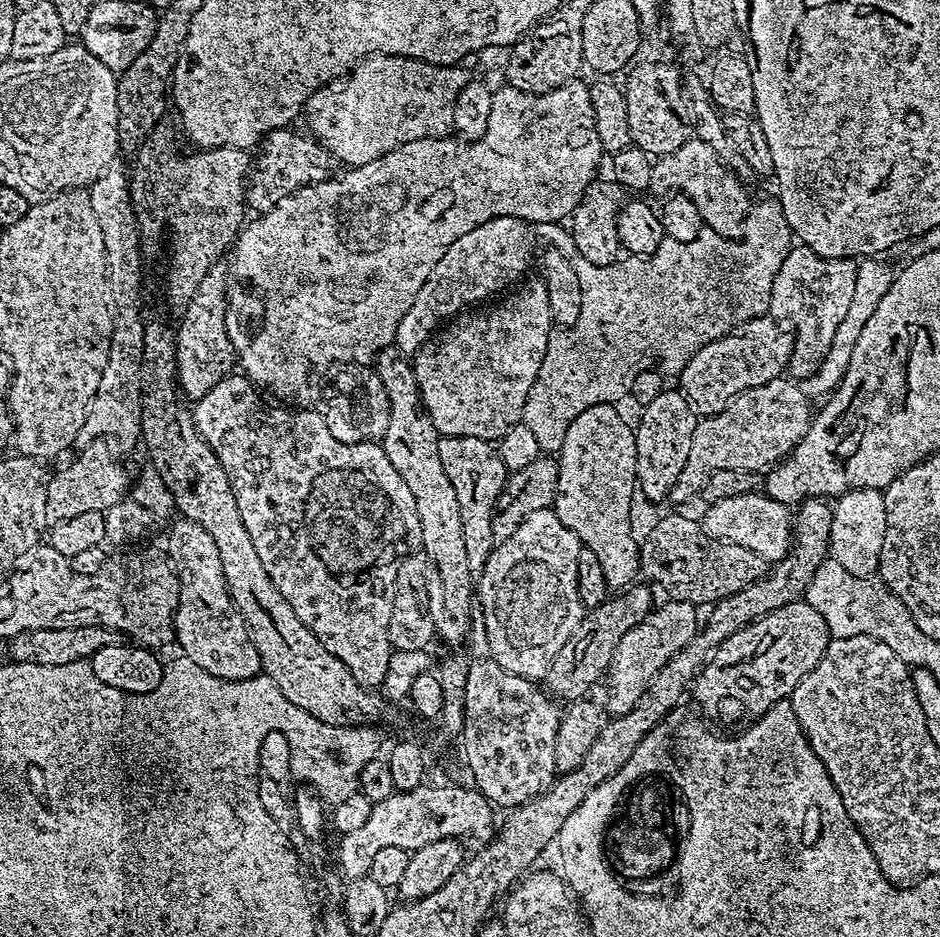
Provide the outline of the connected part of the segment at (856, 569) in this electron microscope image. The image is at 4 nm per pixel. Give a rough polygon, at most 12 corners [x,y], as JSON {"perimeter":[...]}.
{"perimeter":[[883,491],[846,492],[832,508],[831,559],[850,574],[880,567]]}

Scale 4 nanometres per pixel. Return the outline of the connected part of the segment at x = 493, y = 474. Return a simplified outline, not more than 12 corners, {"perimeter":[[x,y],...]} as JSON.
{"perimeter":[[440,436],[467,565],[483,572],[510,473],[482,438]]}

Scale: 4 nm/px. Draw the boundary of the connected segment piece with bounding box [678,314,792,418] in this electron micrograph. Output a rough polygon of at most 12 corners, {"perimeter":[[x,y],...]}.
{"perimeter":[[768,314],[678,373],[697,417],[781,379],[791,332]]}

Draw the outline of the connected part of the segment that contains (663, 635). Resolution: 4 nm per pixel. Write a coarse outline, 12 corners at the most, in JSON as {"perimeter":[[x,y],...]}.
{"perimeter":[[669,599],[626,630],[606,673],[609,717],[634,710],[696,637],[697,605]]}

